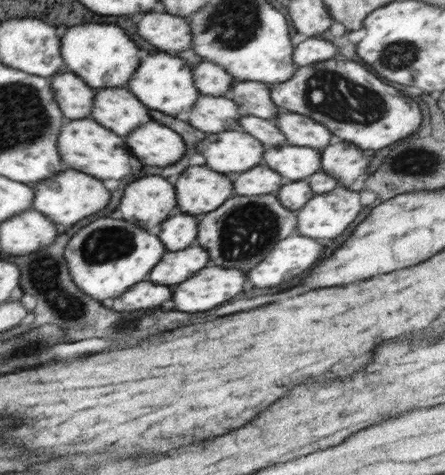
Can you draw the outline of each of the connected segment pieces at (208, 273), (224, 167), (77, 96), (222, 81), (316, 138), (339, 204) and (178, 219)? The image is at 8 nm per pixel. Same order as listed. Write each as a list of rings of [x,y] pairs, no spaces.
[[[218,266],[202,268],[196,276],[174,286],[176,310],[182,312],[204,312],[226,300],[232,300],[244,290],[248,276],[240,270],[224,270]]]
[[[246,131],[212,134],[198,142],[198,154],[202,154],[212,170],[220,174],[237,174],[254,169],[264,162],[266,145]]]
[[[64,70],[48,78],[52,84],[56,100],[62,110],[66,110],[66,118],[80,120],[88,118],[92,112],[92,88],[86,86],[74,72]]]
[[[203,60],[192,70],[194,78],[198,78],[198,86],[202,86],[202,94],[208,96],[224,97],[232,86],[232,80],[236,80],[225,68],[210,61]]]
[[[280,110],[275,123],[287,142],[294,146],[308,146],[321,151],[336,140],[329,127],[306,115]]]
[[[344,186],[315,194],[300,210],[298,235],[308,238],[338,238],[362,212],[360,193]]]
[[[176,214],[174,218],[170,218],[170,222],[166,222],[166,226],[163,222],[155,232],[162,232],[160,239],[163,243],[166,242],[166,246],[170,246],[170,252],[172,252],[172,250],[184,250],[196,244],[199,225],[196,218],[190,214]]]

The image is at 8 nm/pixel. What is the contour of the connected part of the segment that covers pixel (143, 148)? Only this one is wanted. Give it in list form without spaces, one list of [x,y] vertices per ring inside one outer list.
[[[148,122],[138,134],[130,134],[130,146],[146,166],[170,166],[186,152],[182,136],[158,122]]]

